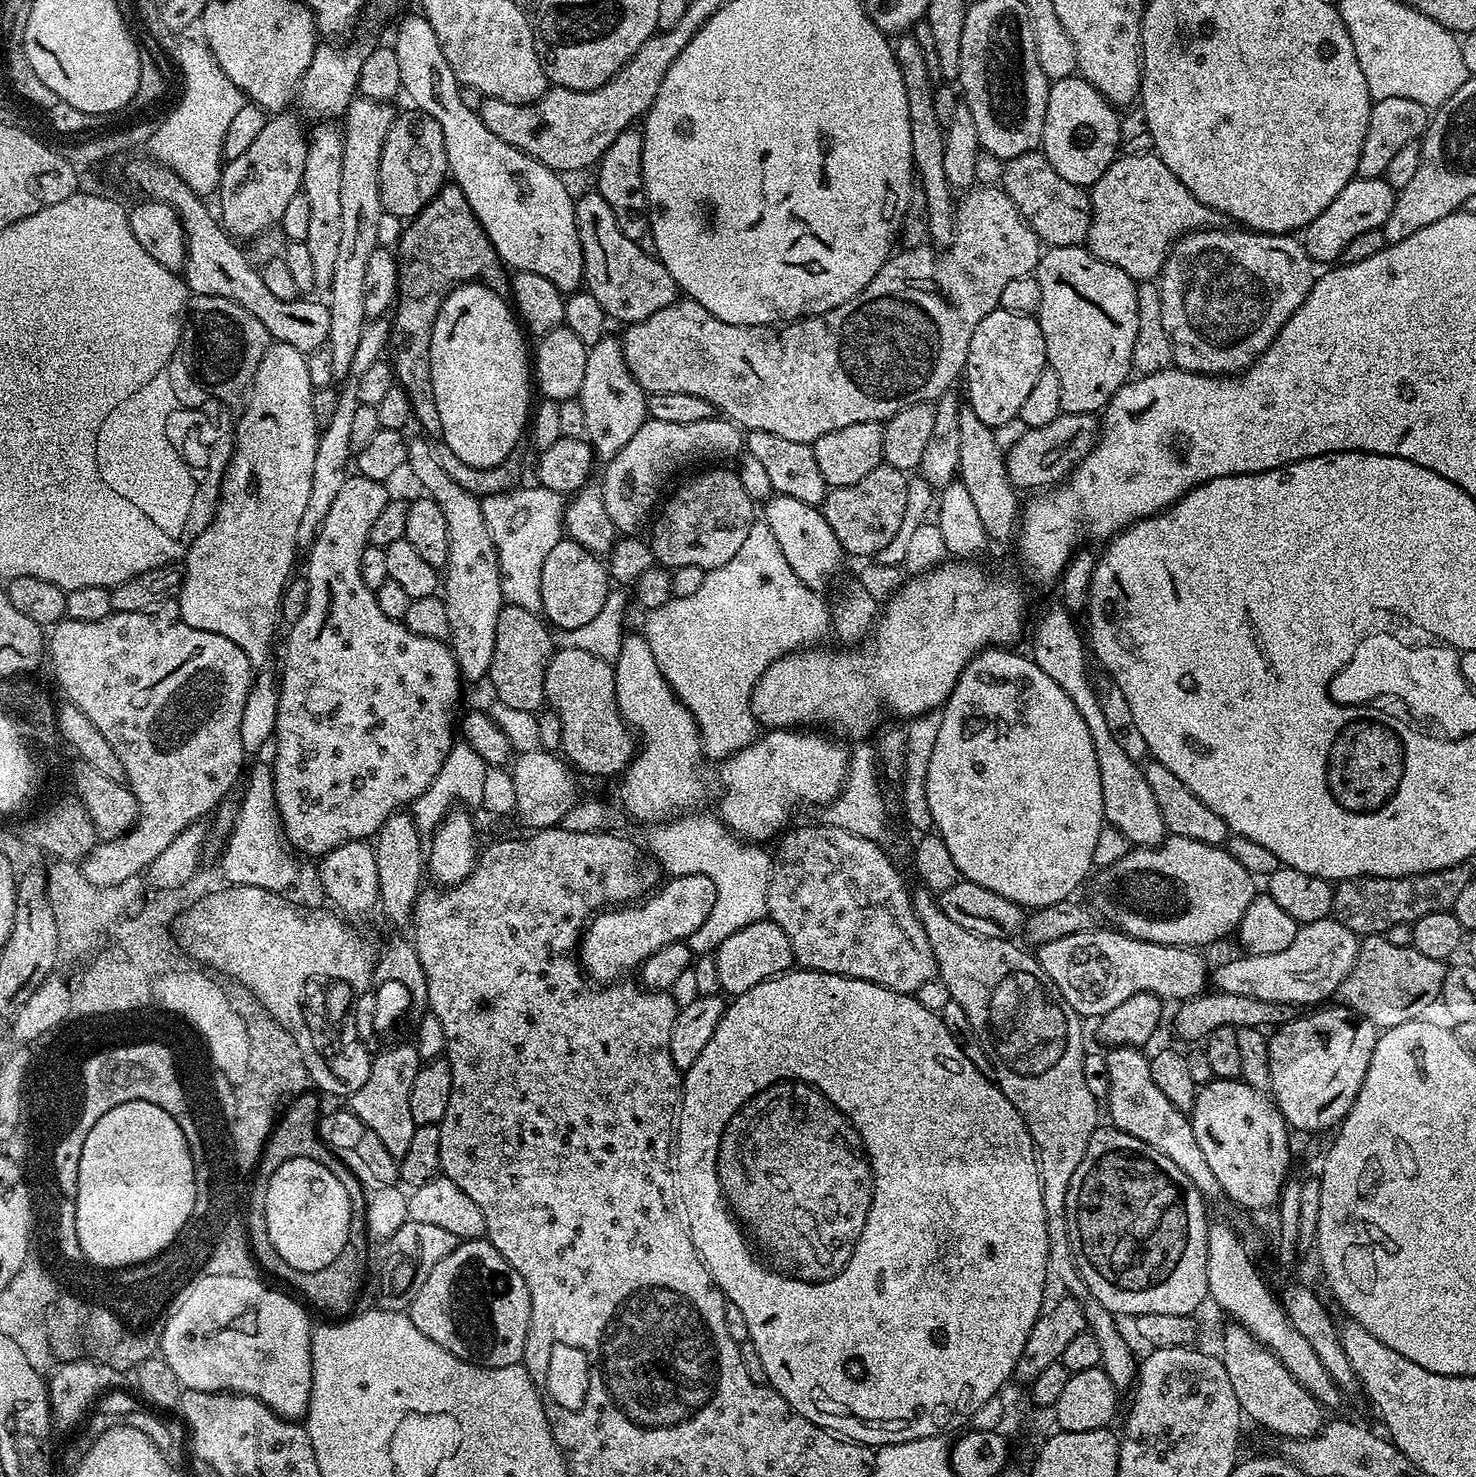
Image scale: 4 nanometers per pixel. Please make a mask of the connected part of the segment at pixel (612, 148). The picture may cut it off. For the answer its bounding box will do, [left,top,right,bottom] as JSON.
[594,126,650,242]

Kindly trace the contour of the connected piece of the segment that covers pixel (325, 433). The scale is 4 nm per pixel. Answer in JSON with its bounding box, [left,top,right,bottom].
[296,315,390,550]

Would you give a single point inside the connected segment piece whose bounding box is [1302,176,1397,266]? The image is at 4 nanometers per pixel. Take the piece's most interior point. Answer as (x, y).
(1365, 203)

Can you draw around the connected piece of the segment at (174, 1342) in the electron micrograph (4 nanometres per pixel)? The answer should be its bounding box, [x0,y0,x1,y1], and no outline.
[158,1274,314,1421]

